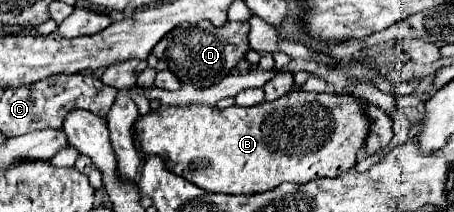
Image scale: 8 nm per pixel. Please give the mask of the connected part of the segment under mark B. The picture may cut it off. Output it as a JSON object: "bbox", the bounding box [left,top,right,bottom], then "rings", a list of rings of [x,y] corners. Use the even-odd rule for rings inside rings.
{"bbox":[133,91,369,195],"rings":[[[291,91],[271,103],[263,101],[255,107],[227,107],[217,109],[213,105],[191,107],[159,107],[147,115],[139,115],[133,127],[139,139],[139,151],[143,157],[157,155],[163,159],[167,171],[189,179],[189,183],[209,191],[225,195],[253,195],[269,191],[281,183],[309,183],[323,177],[339,177],[343,171],[355,167],[355,155],[363,149],[369,119],[363,103],[353,95],[335,93],[307,93]]]}

